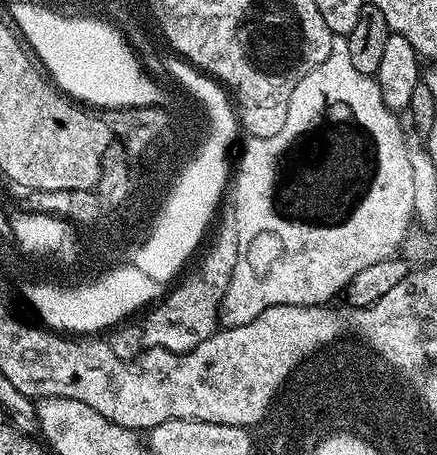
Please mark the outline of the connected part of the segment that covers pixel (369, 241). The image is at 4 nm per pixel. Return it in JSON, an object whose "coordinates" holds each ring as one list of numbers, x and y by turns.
{"coordinates":[[344,36,333,37,330,56,314,72,310,72,302,80,298,80,298,88,294,88,294,96,290,96,290,108,286,108,286,124,282,124,279,132,252,136,247,139,244,151,240,154,240,167,235,167,234,181,230,190,236,207,230,210,230,217,238,228,238,264,234,264,234,276,230,280,230,288,226,288,226,296,220,305,220,322,225,327,250,324,266,308,274,308,282,304,291,306,323,306,331,303,336,293,347,291,350,280,362,272,362,268,370,268,370,264,378,264,378,260,393,257,405,245,409,237,408,225,414,222,412,208,412,178,408,175,409,147,404,146,404,138,400,135,400,122,393,111,386,108,382,96,376,89,373,75,358,72,354,64,350,64,350,48]]}

